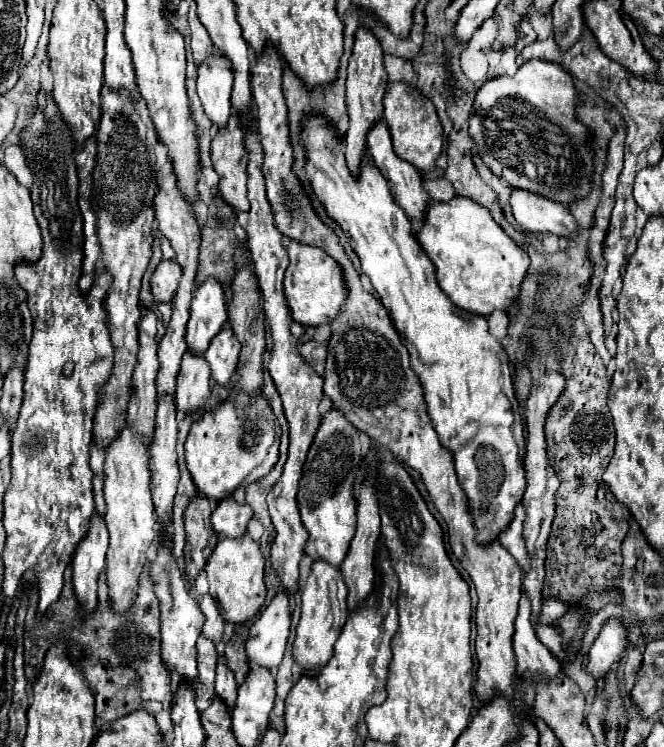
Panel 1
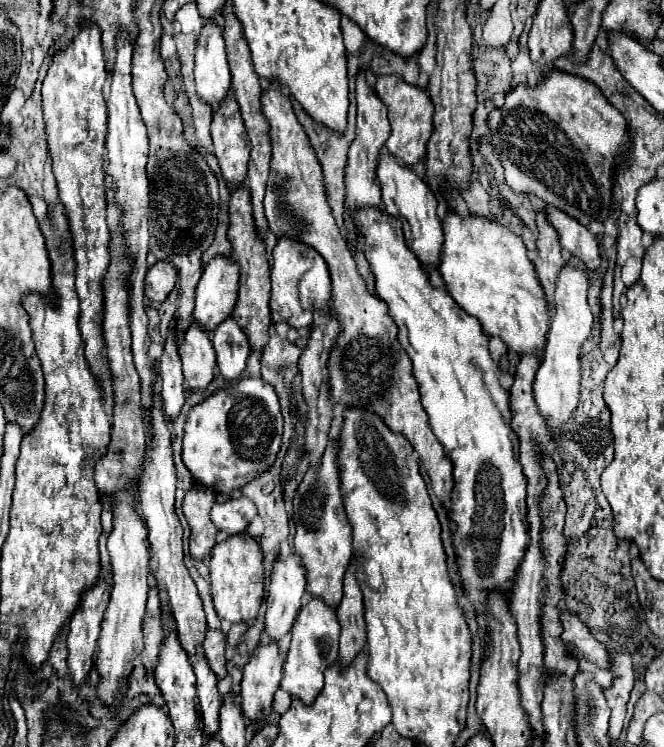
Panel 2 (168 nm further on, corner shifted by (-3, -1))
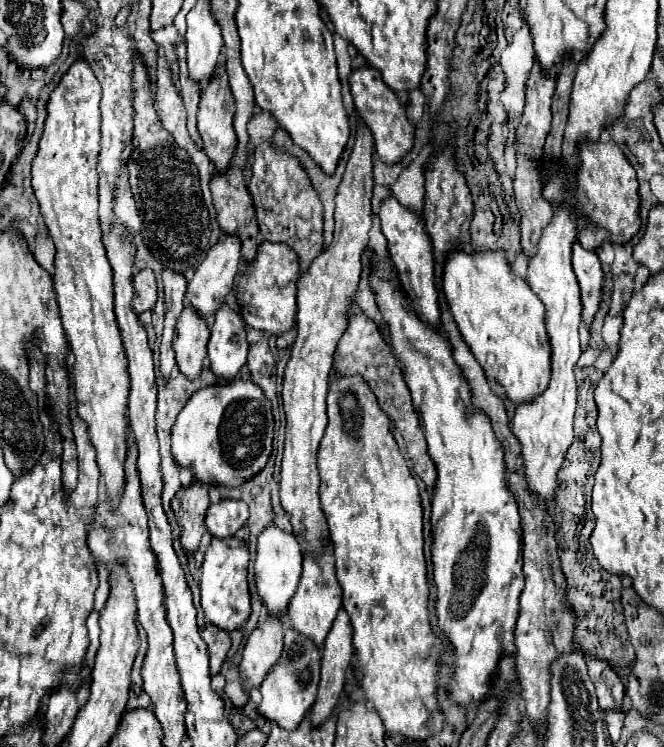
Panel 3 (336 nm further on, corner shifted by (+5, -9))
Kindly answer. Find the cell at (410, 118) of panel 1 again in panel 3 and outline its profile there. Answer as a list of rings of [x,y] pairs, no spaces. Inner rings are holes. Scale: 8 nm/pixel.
[[[372,66],[352,70],[348,84],[350,84],[350,94],[354,98],[354,106],[360,118],[364,120],[364,124],[372,132],[376,154],[380,156],[382,162],[396,164],[406,152],[410,152],[412,140],[414,140],[414,126],[408,122],[404,106],[398,102],[398,96],[384,84],[380,72]]]

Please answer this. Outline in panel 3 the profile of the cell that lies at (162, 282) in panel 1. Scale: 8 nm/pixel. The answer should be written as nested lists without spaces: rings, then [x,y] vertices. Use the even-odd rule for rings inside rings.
[[[140,270],[132,276],[134,284],[134,298],[132,298],[132,310],[136,314],[142,314],[146,310],[152,310],[156,304],[156,278],[152,270]]]

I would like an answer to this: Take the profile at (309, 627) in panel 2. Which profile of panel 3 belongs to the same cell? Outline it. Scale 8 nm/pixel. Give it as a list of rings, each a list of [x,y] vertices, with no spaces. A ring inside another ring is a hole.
[[[288,628],[284,634],[282,656],[278,658],[276,666],[268,670],[264,682],[260,684],[262,702],[256,706],[258,714],[284,730],[296,730],[316,700],[316,690],[320,682],[320,658],[322,648],[318,648],[310,638]]]

